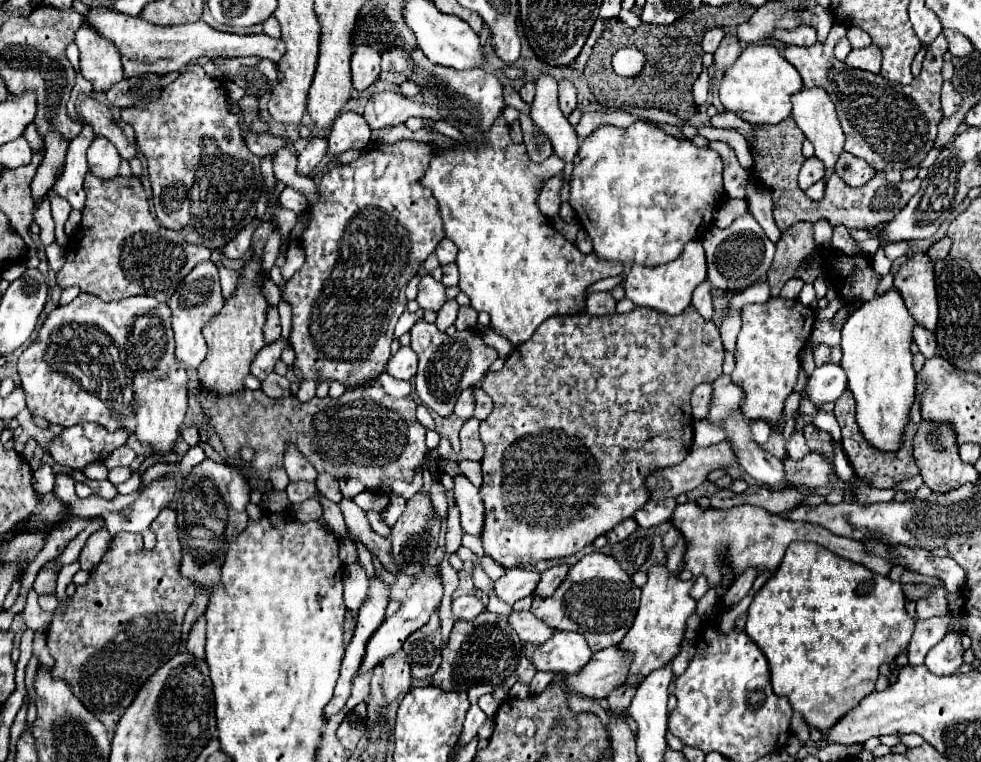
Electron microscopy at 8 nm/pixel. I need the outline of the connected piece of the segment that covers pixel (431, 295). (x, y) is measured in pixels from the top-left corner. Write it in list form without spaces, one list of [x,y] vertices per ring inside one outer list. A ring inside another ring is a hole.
[[[424,274],[420,284],[418,284],[418,298],[416,298],[416,302],[424,310],[440,310],[442,304],[446,302],[442,282],[436,282],[432,278],[432,274]]]

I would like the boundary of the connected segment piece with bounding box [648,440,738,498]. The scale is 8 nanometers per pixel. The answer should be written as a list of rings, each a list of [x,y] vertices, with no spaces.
[[[728,440],[708,448],[692,448],[680,466],[672,466],[672,470],[660,470],[660,474],[654,474],[648,480],[652,486],[652,498],[686,494],[704,484],[712,470],[726,468],[736,462],[736,452]]]

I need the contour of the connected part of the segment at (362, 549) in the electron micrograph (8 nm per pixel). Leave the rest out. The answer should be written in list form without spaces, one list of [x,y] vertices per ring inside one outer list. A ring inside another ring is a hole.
[[[348,533],[348,539],[351,539],[356,543],[358,552],[358,561],[365,568],[367,578],[369,581],[371,581],[374,579],[374,572],[375,572],[371,553],[361,542],[358,542],[358,540],[354,540],[354,538],[355,537],[351,533]]]

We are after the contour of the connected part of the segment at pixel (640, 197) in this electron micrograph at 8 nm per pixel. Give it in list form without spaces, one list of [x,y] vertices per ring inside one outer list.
[[[634,122],[628,128],[616,128],[616,126],[598,126],[580,146],[578,150],[578,164],[572,172],[572,180],[570,180],[570,206],[574,208],[574,212],[578,214],[578,220],[582,224],[582,228],[588,232],[588,236],[592,238],[594,244],[594,254],[600,260],[606,262],[620,262],[622,266],[662,266],[666,262],[672,262],[676,258],[680,258],[686,242],[692,240],[700,240],[702,234],[714,224],[714,212],[718,210],[718,206],[722,204],[722,196],[724,196],[724,184],[722,184],[722,158],[718,152],[714,152],[712,148],[698,148],[692,144],[692,140],[688,138],[676,138],[666,134],[662,128],[658,128],[652,122]]]

